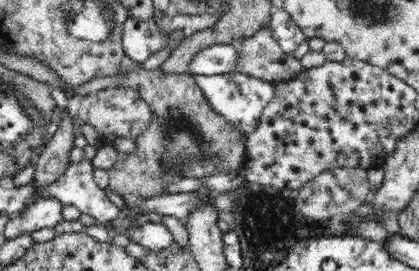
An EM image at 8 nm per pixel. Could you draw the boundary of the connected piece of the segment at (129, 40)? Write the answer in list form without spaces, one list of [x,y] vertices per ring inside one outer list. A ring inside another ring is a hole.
[[[128,17],[123,24],[122,49],[135,64],[144,63],[150,55],[159,52],[171,33],[162,33],[157,25],[157,17],[134,19]]]

